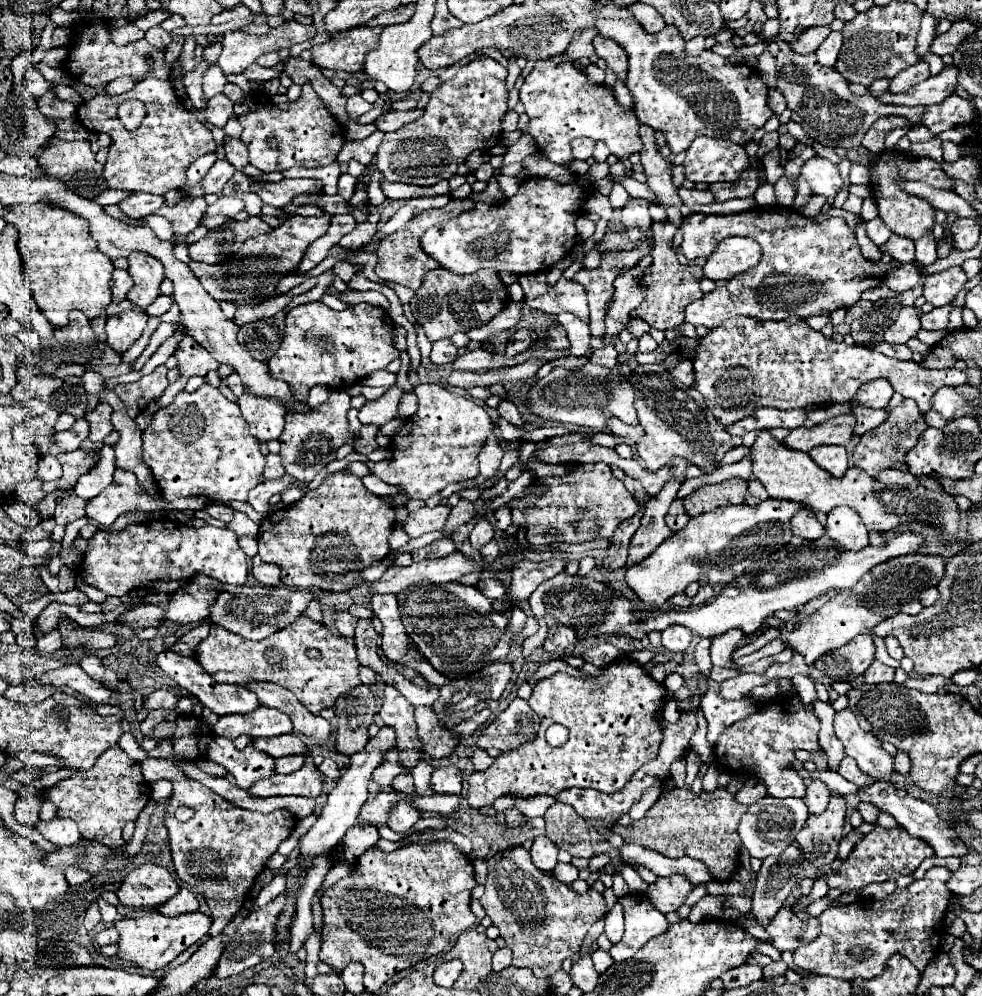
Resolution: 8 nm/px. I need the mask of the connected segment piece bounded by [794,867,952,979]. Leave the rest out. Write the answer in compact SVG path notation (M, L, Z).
M932 867L926 871L926 875L920 881L914 881L904 889L896 889L892 895L888 895L882 901L860 899L860 901L846 905L846 907L826 909L820 915L820 927L822 927L820 937L808 945L800 945L794 951L794 965L812 973L812 975L826 975L826 977L838 977L838 979L856 979L856 977L872 979L872 977L882 975L886 961L892 955L902 955L920 973L924 973L926 965L932 961L932 957L940 949L944 913L948 907L948 897L952 897L952 893L946 889L946 881L950 875L952 873L946 867Z

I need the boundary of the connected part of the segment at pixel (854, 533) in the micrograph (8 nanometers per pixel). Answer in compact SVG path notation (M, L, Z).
M836 507L832 513L828 513L826 533L848 551L860 551L868 547L868 529L850 509Z

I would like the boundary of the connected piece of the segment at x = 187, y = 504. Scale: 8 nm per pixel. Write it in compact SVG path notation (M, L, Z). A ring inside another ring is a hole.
M116 469L116 473L114 473L114 481L98 495L98 497L94 497L94 499L90 499L88 501L88 509L86 509L86 515L90 517L90 519L94 519L94 521L98 521L100 525L112 525L120 515L124 515L124 513L136 513L136 511L156 511L164 509L166 511L172 510L202 510L203 504L202 499L198 504L196 503L196 496L190 497L182 497L172 502L166 501L164 499L154 499L146 489L142 489L140 485L138 485L138 477L134 475L134 473L130 473L130 471L124 471L124 469Z

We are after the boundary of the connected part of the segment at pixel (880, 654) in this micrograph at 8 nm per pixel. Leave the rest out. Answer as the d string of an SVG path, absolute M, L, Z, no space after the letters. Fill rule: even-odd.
M873 635L873 641L874 644L876 645L875 658L880 662L884 663L885 665L889 665L895 669L899 668L900 662L896 661L895 659L888 655L888 652L884 644L884 640L880 639L880 637L876 637L876 635Z

